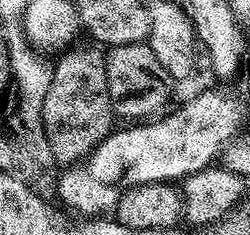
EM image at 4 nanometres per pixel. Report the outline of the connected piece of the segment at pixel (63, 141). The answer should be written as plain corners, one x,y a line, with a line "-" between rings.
91,40
82,41
68,45
53,62
49,92
45,92
41,111
43,135
51,146
51,158
63,162
59,164
78,162
111,133
117,122
109,96
104,47

